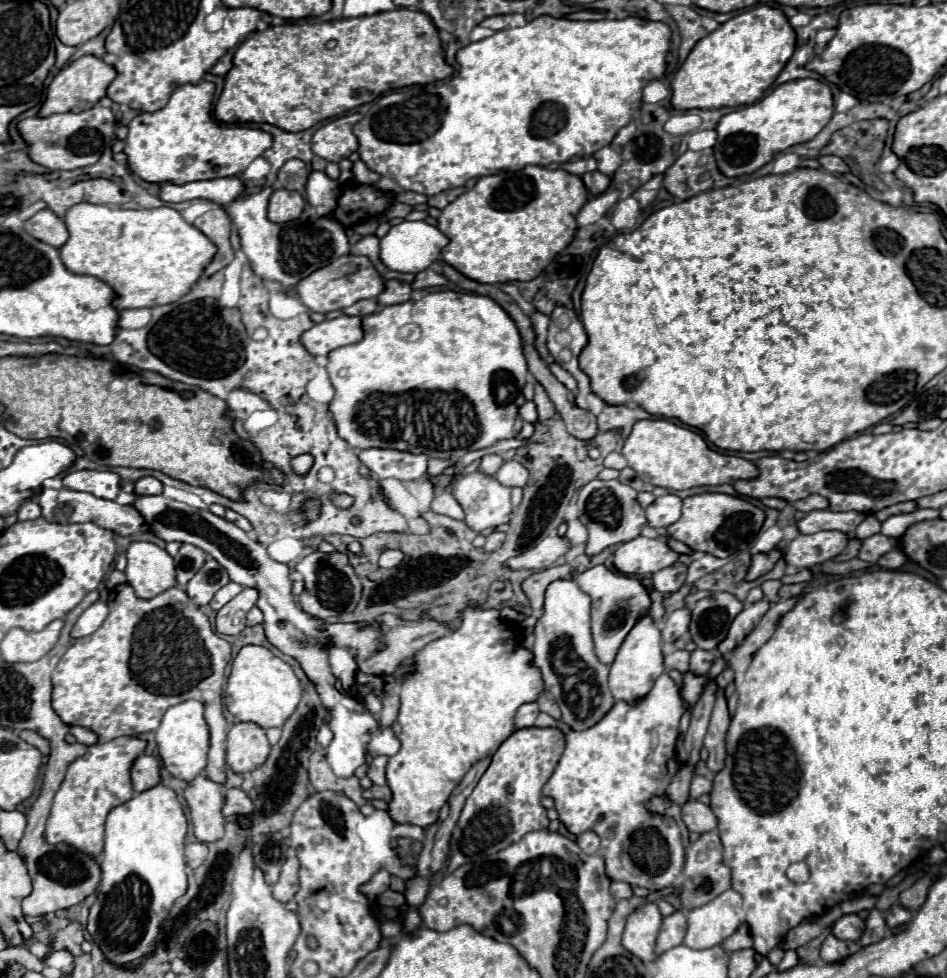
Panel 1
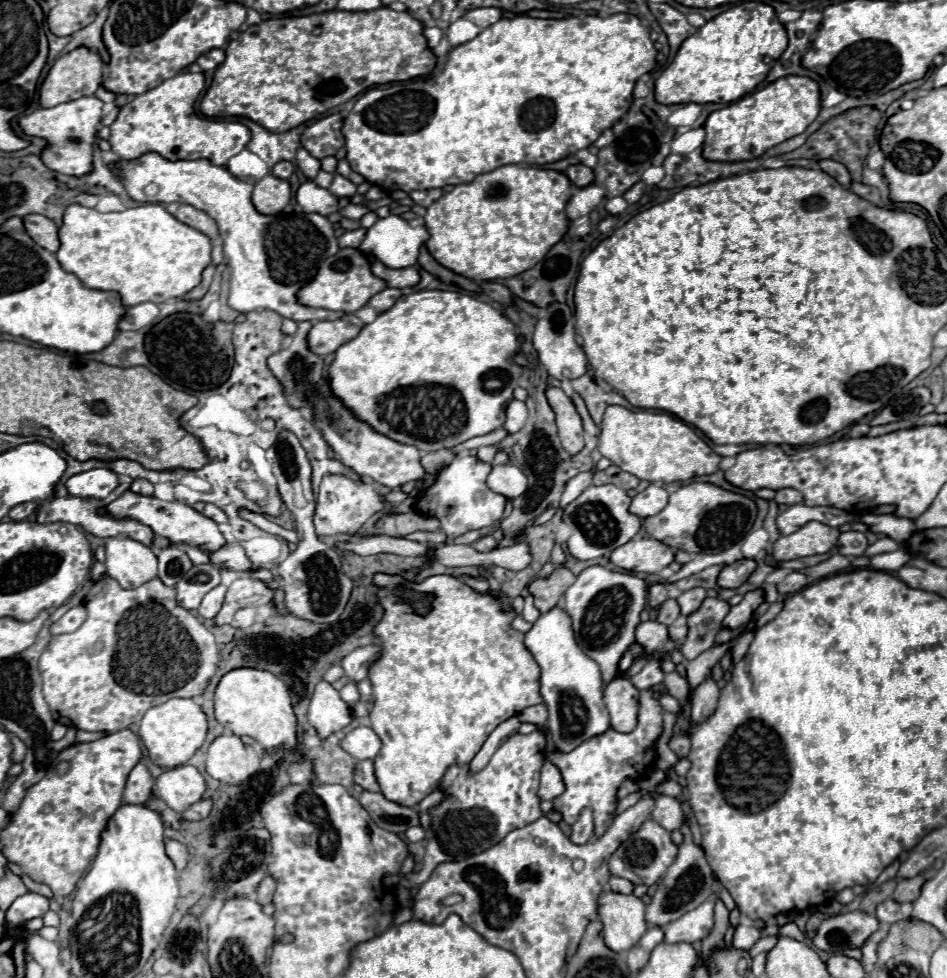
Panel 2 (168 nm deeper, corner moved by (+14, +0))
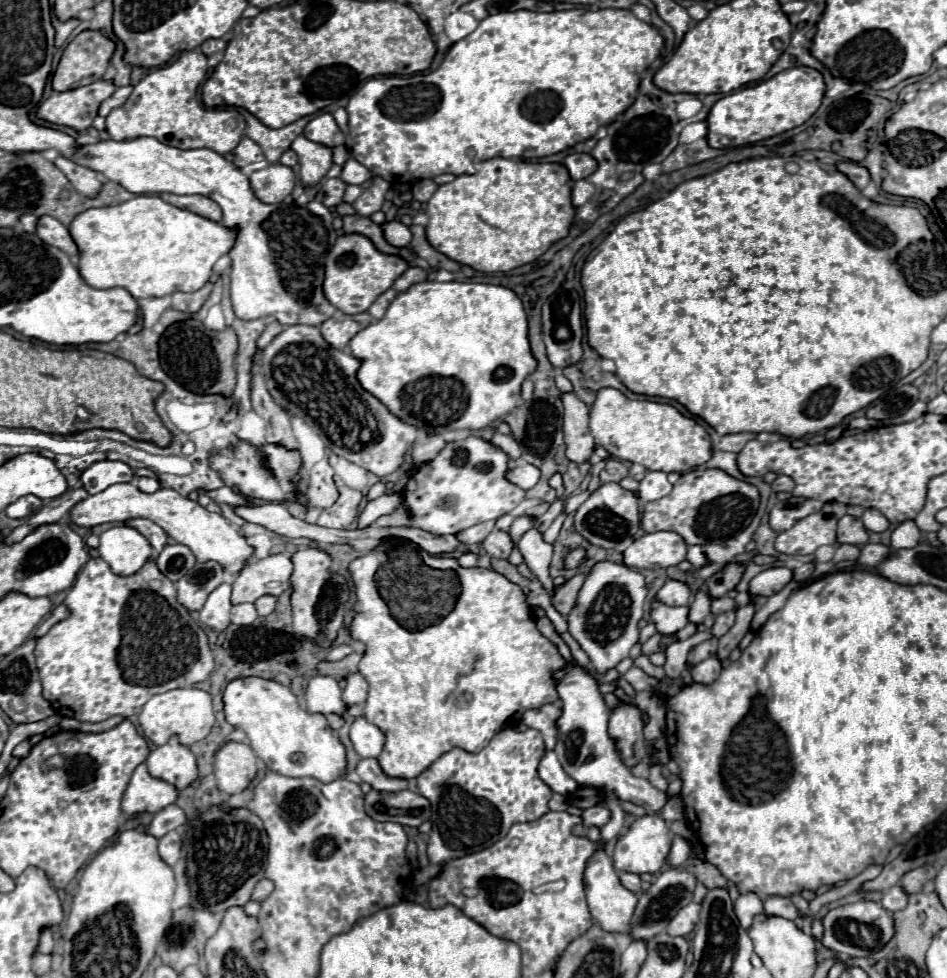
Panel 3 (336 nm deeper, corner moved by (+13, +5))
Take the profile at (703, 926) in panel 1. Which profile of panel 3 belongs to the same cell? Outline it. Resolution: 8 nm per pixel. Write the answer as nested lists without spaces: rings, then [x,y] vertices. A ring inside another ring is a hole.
[[[695,902],[687,904],[685,908],[681,908],[673,916],[673,920],[669,922],[667,932],[671,936],[687,936],[687,934],[691,934],[693,928],[695,928],[695,924],[697,924],[697,910],[701,910],[701,906],[695,904]]]

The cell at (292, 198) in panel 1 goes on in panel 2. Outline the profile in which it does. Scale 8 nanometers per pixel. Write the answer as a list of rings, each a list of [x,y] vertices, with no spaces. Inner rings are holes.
[[[266,175],[260,183],[254,185],[252,203],[262,215],[280,213],[290,201],[290,185],[284,179],[276,179],[274,175]]]

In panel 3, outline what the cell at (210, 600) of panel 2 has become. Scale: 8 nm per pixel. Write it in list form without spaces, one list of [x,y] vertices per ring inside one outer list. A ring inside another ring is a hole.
[[[221,584],[207,598],[203,610],[199,612],[199,618],[207,628],[221,632],[231,624],[231,620],[229,620],[231,606],[233,606],[231,604],[231,584]]]

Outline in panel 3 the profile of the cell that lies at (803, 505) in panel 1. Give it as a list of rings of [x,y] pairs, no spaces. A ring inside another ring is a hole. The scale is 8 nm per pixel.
[[[783,474],[777,476],[777,478],[773,480],[773,484],[771,484],[773,492],[791,492],[793,486],[795,486],[795,482],[793,482],[789,476],[783,476]]]

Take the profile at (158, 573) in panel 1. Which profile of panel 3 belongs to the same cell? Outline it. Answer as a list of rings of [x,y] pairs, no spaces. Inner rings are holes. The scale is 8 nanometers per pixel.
[[[111,526],[99,534],[99,556],[111,566],[115,574],[135,574],[151,556],[153,548],[147,538],[131,526]]]

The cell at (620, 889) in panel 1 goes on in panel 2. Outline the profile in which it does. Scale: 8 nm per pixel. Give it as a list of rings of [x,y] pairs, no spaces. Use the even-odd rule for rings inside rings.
[[[610,877],[608,881],[608,889],[614,891],[614,893],[632,893],[634,885],[628,883],[626,879],[620,879],[620,877]]]

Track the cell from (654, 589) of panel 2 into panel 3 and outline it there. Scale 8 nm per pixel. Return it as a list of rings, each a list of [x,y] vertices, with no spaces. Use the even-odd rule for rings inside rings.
[[[661,602],[651,604],[651,622],[655,624],[657,632],[663,636],[673,636],[681,628],[687,626],[689,618],[685,612],[687,608],[675,608],[675,606],[665,606]]]

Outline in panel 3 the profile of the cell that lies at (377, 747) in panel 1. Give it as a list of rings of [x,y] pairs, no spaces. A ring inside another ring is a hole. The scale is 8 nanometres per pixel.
[[[357,718],[351,726],[351,742],[361,758],[377,758],[381,754],[385,736],[365,718]]]

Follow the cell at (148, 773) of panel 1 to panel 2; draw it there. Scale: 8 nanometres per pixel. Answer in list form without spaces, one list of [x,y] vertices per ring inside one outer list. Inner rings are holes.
[[[138,763],[128,775],[124,789],[124,803],[146,803],[150,795],[152,795],[152,777],[146,765]]]

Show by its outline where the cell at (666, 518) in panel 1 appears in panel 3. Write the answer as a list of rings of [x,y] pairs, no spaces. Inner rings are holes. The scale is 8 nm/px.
[[[647,472],[647,476],[639,484],[639,498],[643,502],[653,502],[657,498],[663,498],[671,492],[671,482],[667,480],[665,472]]]

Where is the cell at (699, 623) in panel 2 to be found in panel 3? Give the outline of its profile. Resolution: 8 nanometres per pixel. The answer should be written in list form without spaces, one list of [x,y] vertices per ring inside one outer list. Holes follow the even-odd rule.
[[[723,596],[723,598],[717,598],[717,600],[711,600],[711,612],[715,616],[723,614],[723,612],[729,612],[729,610],[735,610],[735,602],[729,598],[729,596]]]

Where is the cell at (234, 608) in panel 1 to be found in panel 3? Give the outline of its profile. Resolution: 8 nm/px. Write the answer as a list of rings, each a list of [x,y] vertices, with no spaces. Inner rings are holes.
[[[271,554],[263,560],[253,560],[237,574],[231,602],[255,602],[265,594],[279,596],[291,588],[291,574],[293,562],[285,554]]]

